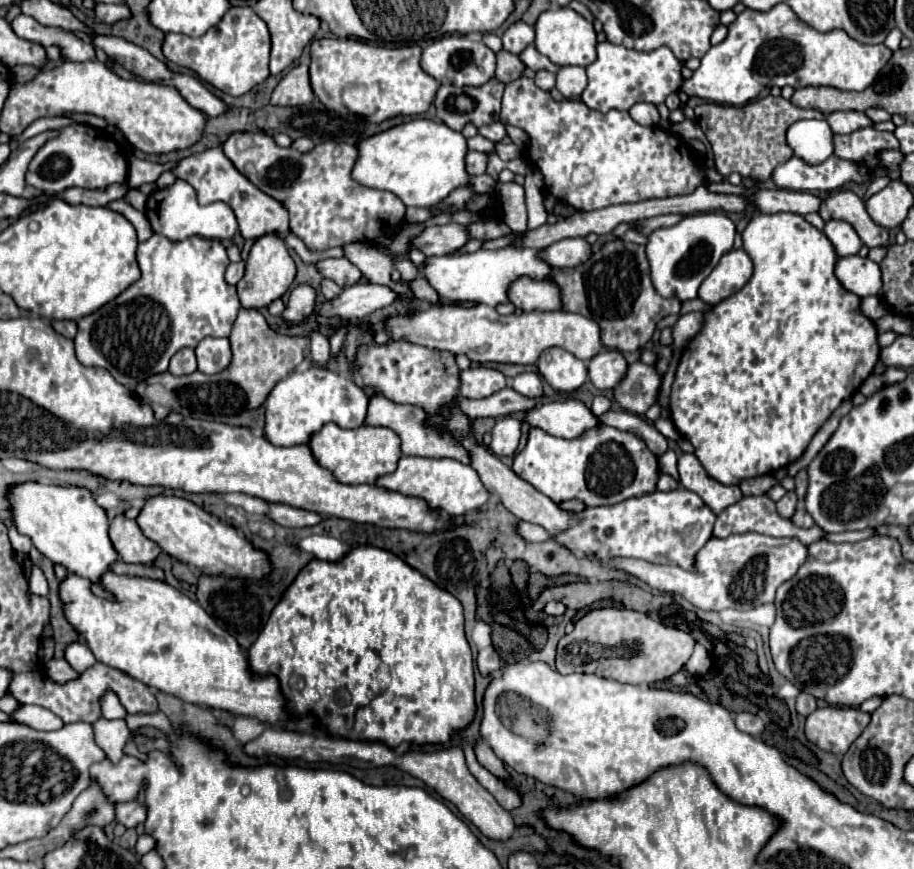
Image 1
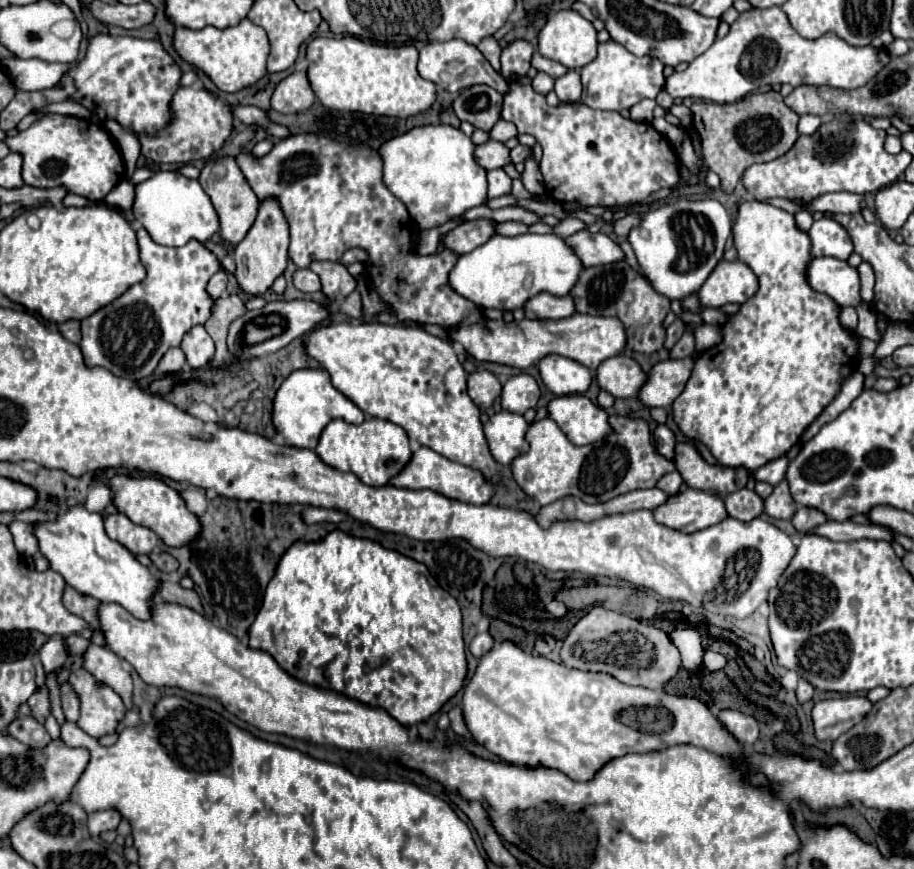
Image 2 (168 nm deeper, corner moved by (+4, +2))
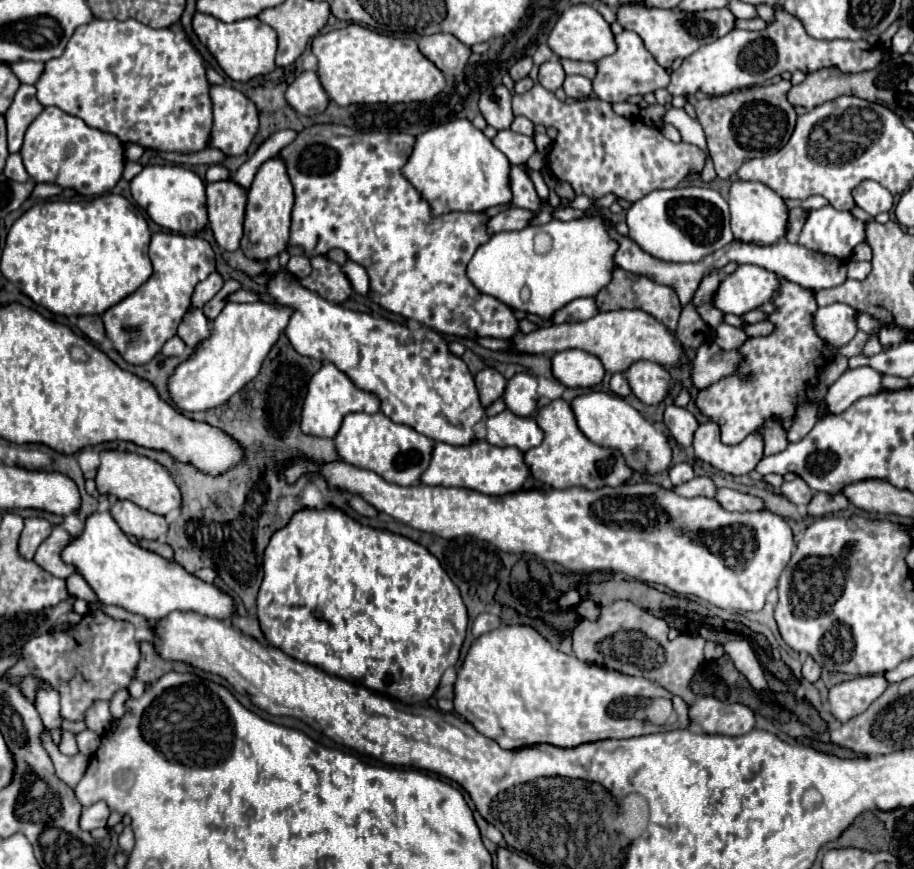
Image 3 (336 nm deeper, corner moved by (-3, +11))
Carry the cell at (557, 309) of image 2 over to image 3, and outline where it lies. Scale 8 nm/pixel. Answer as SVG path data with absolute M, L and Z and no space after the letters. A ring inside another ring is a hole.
M578 298L572 300L570 304L566 304L562 310L558 310L554 314L554 324L564 324L564 322L580 322L580 320L588 320L592 316L596 316L598 306L594 298Z

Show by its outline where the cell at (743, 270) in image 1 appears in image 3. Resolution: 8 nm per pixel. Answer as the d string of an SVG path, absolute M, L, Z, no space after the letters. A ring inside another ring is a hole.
M744 264L720 282L714 304L726 314L742 316L750 310L760 308L766 302L772 302L778 290L780 280L776 274L760 266Z

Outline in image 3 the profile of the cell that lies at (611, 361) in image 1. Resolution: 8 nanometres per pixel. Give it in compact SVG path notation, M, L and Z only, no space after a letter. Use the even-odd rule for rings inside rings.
M646 360L636 362L628 368L626 378L630 382L634 396L648 406L658 406L670 394L672 378L668 370L660 364L646 362Z

